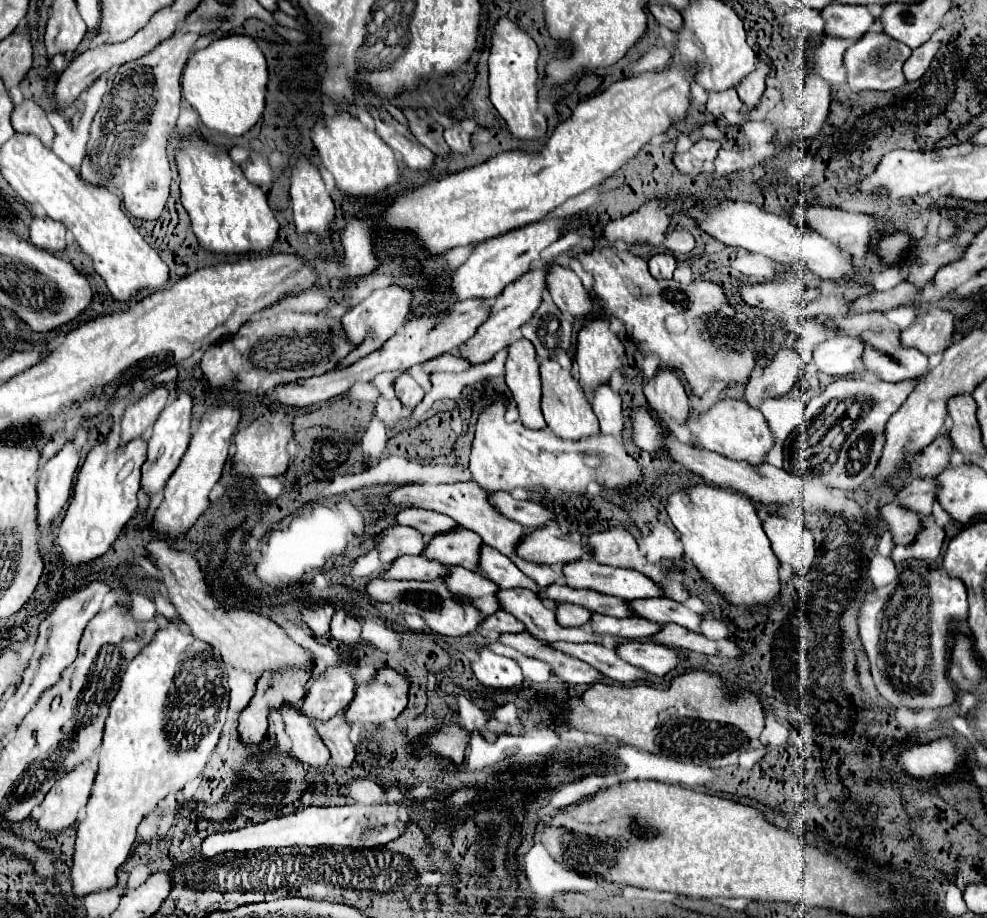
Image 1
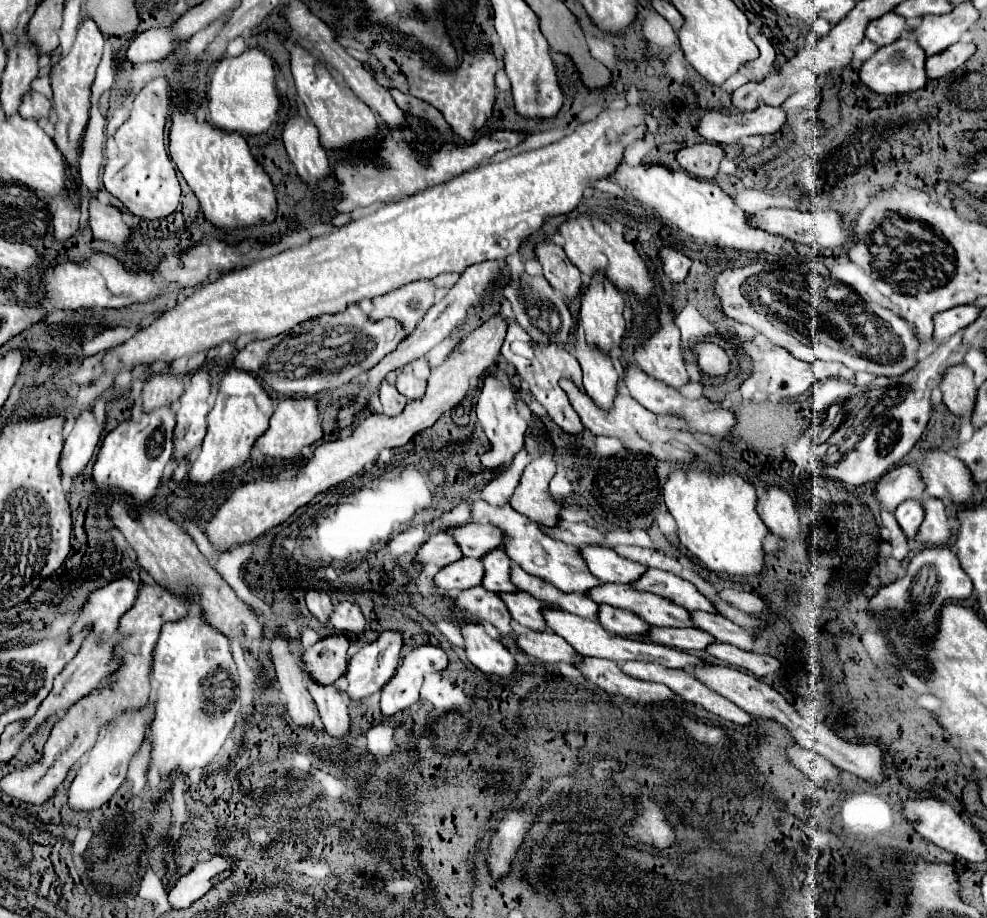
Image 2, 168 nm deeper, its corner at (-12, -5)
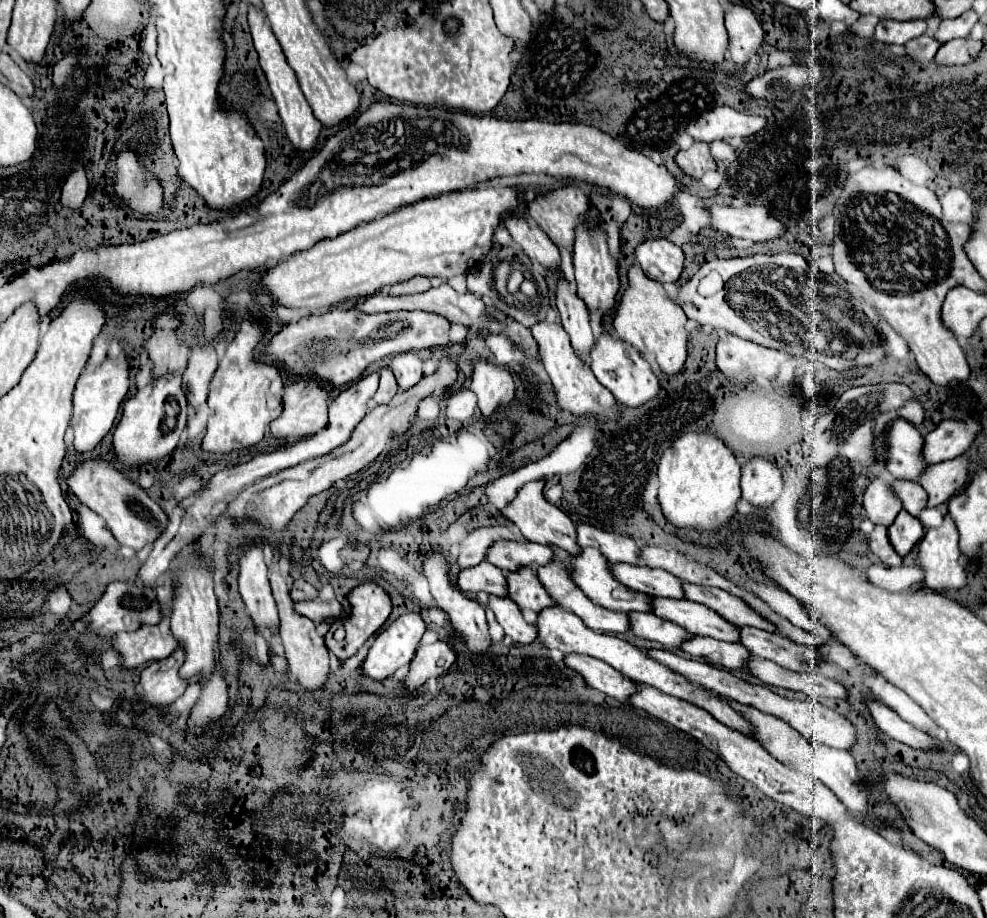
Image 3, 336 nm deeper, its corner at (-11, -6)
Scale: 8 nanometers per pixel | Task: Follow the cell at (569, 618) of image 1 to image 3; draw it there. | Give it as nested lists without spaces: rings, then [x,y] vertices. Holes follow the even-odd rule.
[[[629,613],[629,621],[633,635],[657,641],[665,647],[681,647],[683,639],[691,639],[691,633],[683,627],[667,619],[659,619],[653,613]]]

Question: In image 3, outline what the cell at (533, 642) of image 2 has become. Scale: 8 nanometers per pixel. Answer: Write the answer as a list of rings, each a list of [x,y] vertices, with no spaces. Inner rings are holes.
[[[565,655],[567,667],[581,673],[583,679],[597,691],[605,693],[611,699],[621,703],[629,703],[629,697],[637,691],[637,683],[615,671],[611,665],[587,657],[587,655]]]

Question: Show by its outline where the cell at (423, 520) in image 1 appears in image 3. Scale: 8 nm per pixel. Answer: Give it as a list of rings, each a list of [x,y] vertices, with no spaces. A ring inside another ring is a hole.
[[[499,541],[487,551],[487,561],[503,571],[519,571],[531,565],[543,567],[543,565],[549,565],[553,559],[555,559],[555,553],[551,551],[551,547],[537,545],[531,541],[529,543]]]

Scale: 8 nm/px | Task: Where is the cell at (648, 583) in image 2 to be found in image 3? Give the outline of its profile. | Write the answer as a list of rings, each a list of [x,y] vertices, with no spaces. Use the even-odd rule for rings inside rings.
[[[683,583],[683,591],[685,591],[685,599],[691,599],[695,603],[701,603],[701,605],[713,609],[715,613],[719,613],[723,619],[727,619],[729,623],[733,623],[737,627],[751,625],[751,627],[765,629],[771,633],[777,631],[777,627],[771,621],[763,619],[757,611],[753,611],[739,597],[733,597],[727,591],[721,591],[715,587],[689,585],[689,583]]]

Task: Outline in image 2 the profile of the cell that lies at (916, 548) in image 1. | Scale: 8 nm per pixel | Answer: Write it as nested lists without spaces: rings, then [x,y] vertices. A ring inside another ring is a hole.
[[[926,500],[926,518],[916,534],[916,542],[926,544],[926,546],[942,546],[948,544],[952,530],[948,524],[948,516],[944,510],[944,502],[942,500]]]

